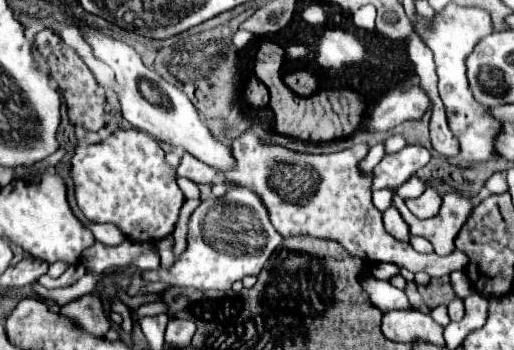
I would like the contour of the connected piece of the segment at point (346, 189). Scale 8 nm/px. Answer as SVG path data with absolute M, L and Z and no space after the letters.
M247 132L233 142L233 156L237 166L227 172L227 180L253 188L269 210L275 230L283 236L313 236L323 240L337 240L351 256L361 256L369 264L393 262L411 272L423 272L439 278L457 270L465 270L467 256L461 250L449 256L419 254L411 244L389 236L381 222L381 212L371 204L371 174L359 172L357 164L367 154L367 144L355 144L335 154L297 154L281 146L263 146L261 140Z

